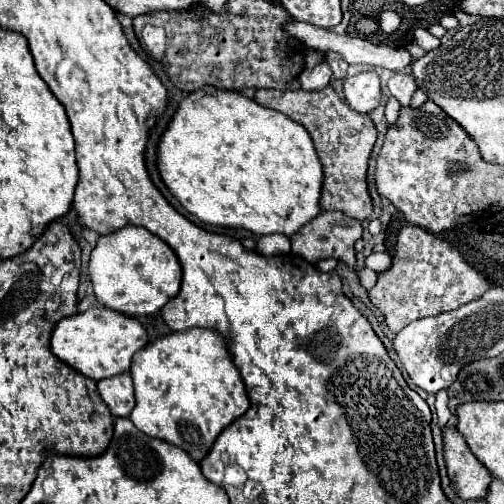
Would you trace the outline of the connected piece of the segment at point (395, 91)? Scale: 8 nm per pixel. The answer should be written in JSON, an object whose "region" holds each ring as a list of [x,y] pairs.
{"region":[[[395,73],[389,81],[387,81],[387,87],[391,91],[391,95],[401,103],[401,105],[409,105],[417,85],[415,85],[415,79],[413,75],[409,73]]]}

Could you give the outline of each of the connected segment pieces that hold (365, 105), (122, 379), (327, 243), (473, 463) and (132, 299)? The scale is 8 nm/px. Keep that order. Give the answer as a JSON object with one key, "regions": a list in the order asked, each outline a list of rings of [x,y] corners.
{"regions":[[[[363,71],[351,75],[343,81],[345,103],[357,113],[369,113],[381,103],[381,87],[379,75],[375,71]]],[[[123,373],[119,377],[103,379],[97,383],[101,399],[107,403],[109,411],[115,417],[129,417],[129,413],[135,407],[135,397],[133,397],[133,381],[129,373]]],[[[329,211],[329,213],[321,213],[319,217],[313,217],[307,225],[303,225],[303,229],[299,229],[299,233],[295,233],[291,237],[291,251],[295,255],[301,255],[303,259],[307,259],[309,263],[317,263],[321,259],[337,259],[337,261],[343,261],[349,269],[355,271],[359,283],[365,287],[365,289],[371,289],[377,281],[377,273],[363,267],[363,269],[355,269],[355,241],[361,239],[361,223],[357,219],[351,219],[347,217],[345,213],[339,213],[339,211]]],[[[449,425],[443,429],[443,445],[447,473],[455,493],[463,499],[483,499],[491,483],[491,475],[487,467],[483,467],[481,461],[471,453],[457,427]]],[[[127,225],[119,231],[99,237],[91,253],[89,275],[95,299],[103,307],[131,317],[159,313],[161,307],[179,293],[183,277],[175,251],[157,235],[137,225]]]]}

